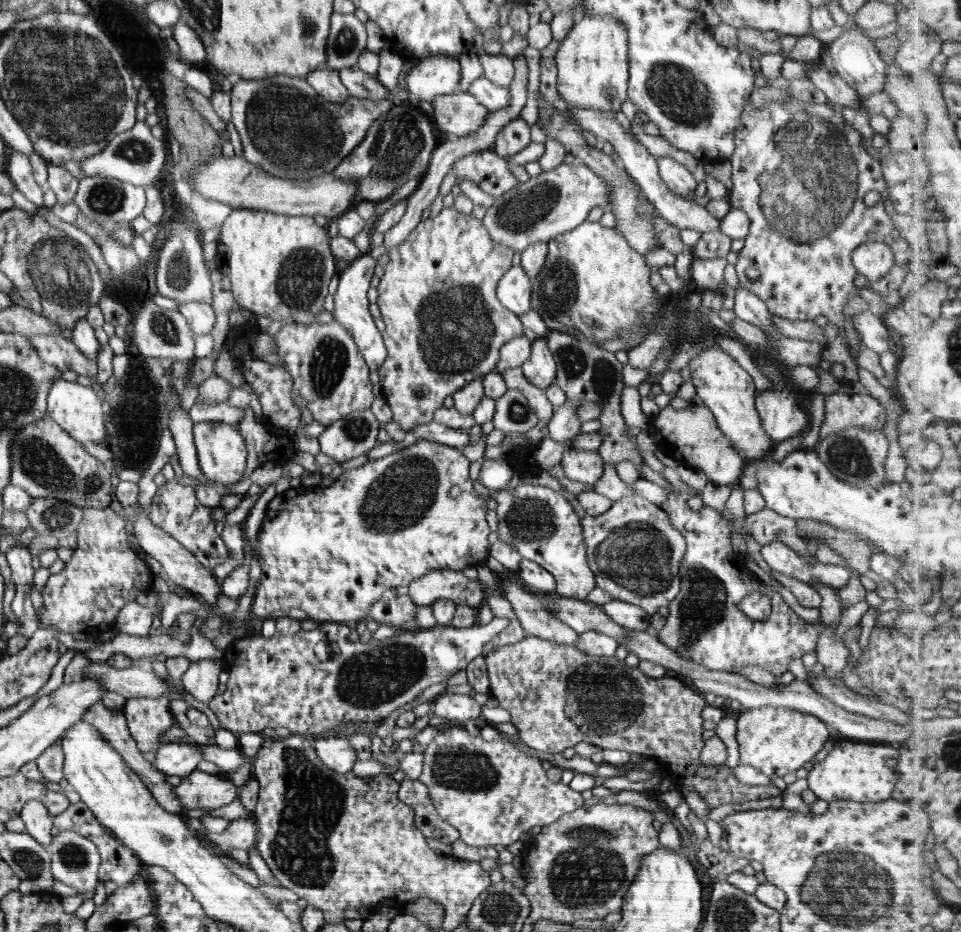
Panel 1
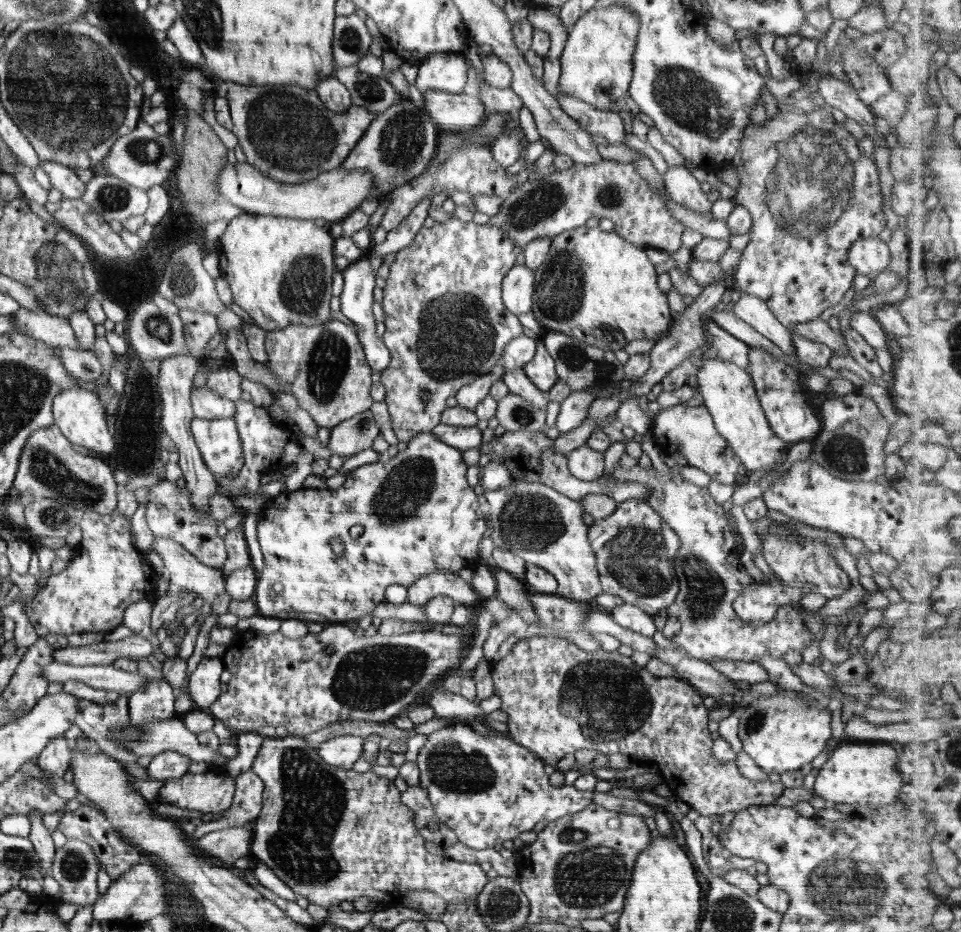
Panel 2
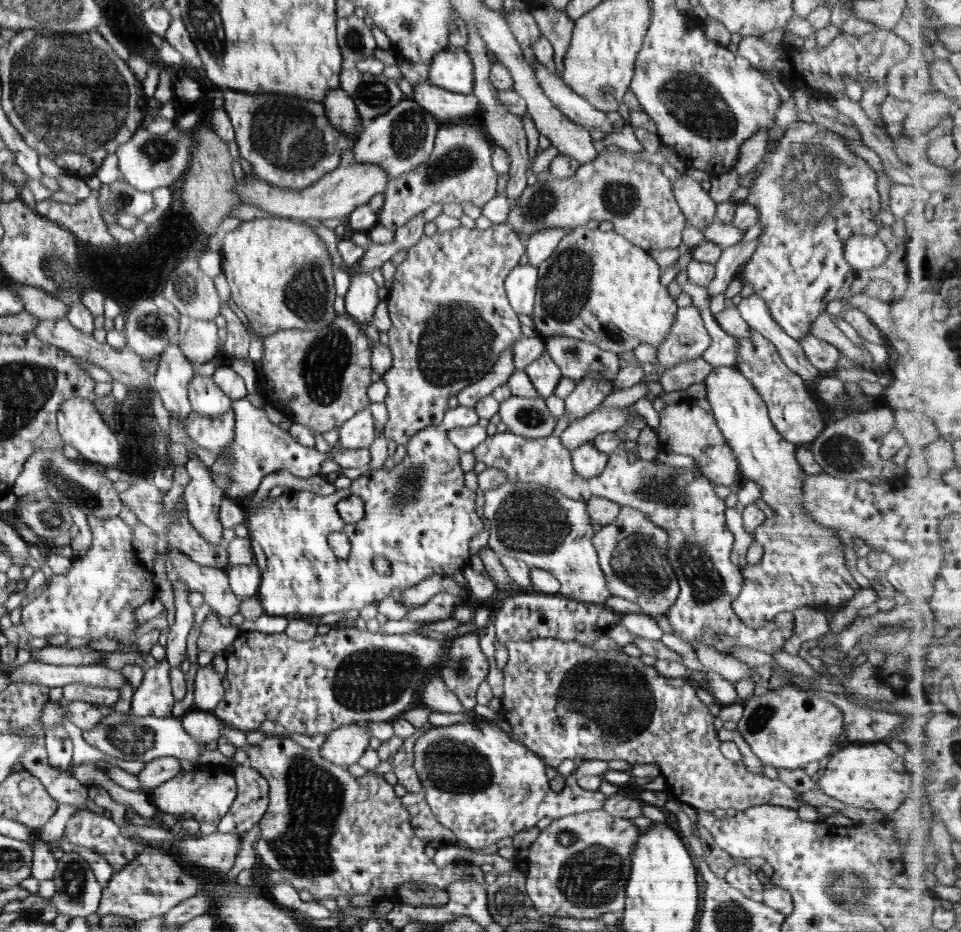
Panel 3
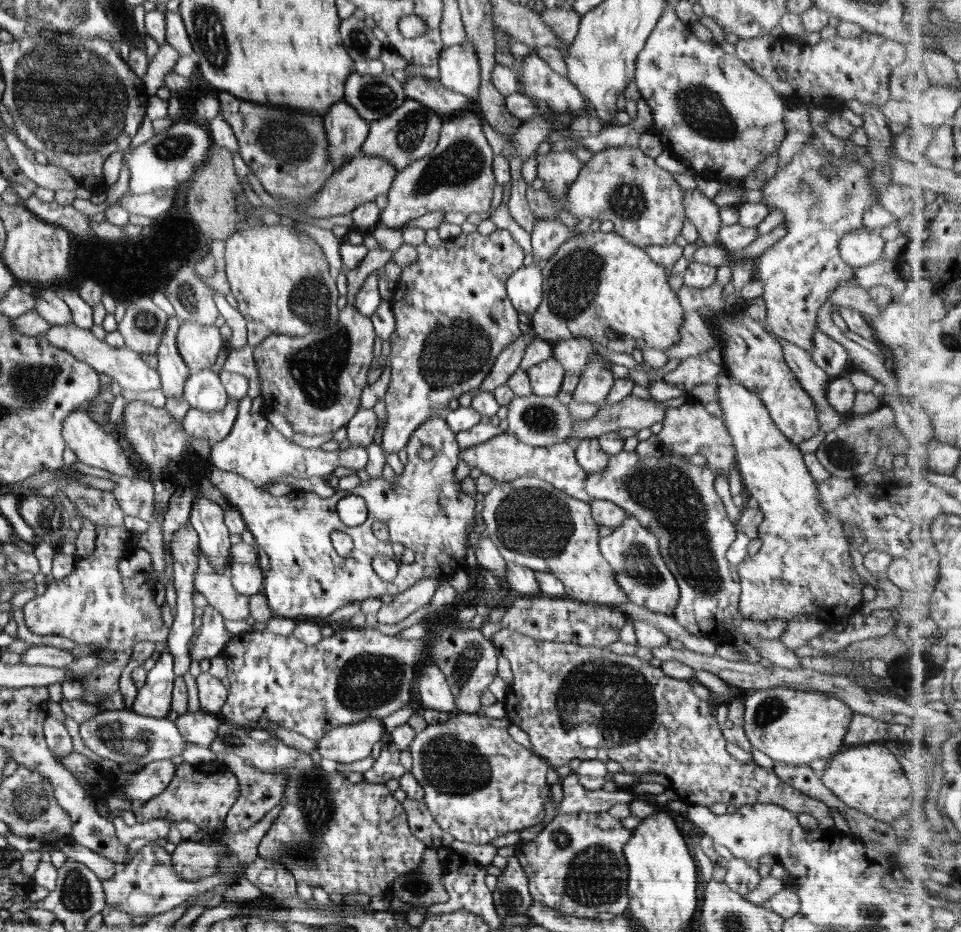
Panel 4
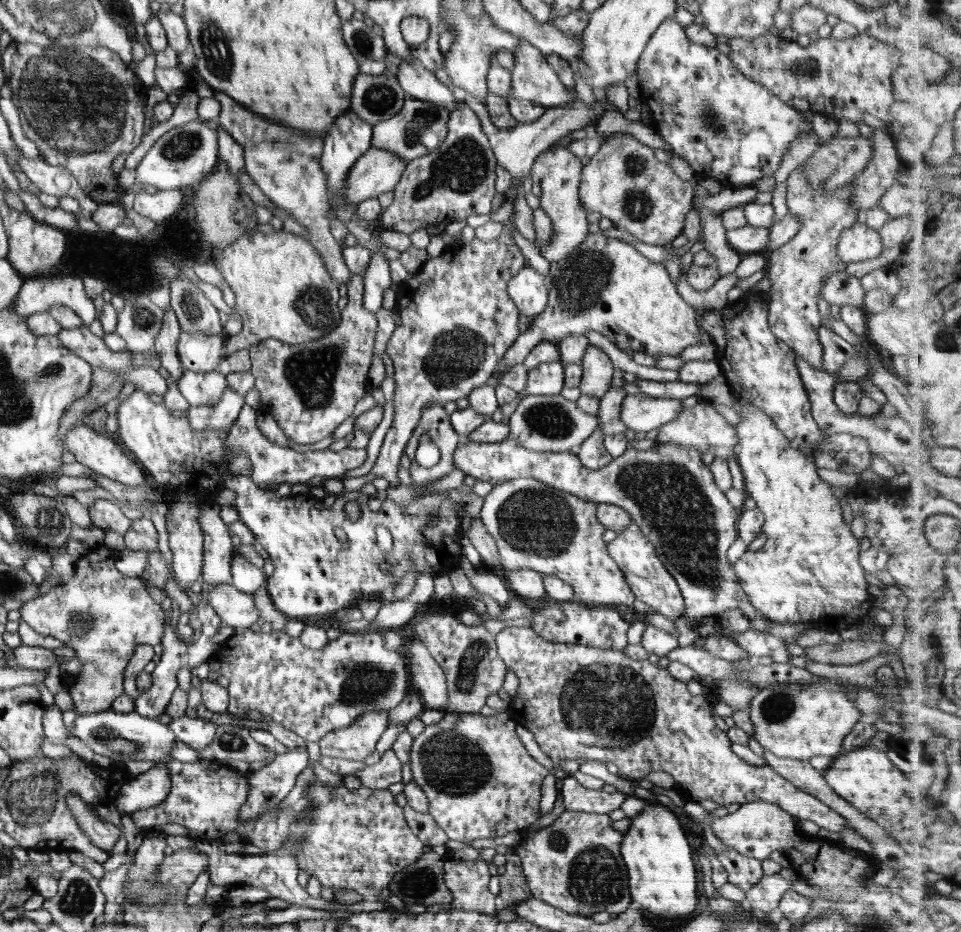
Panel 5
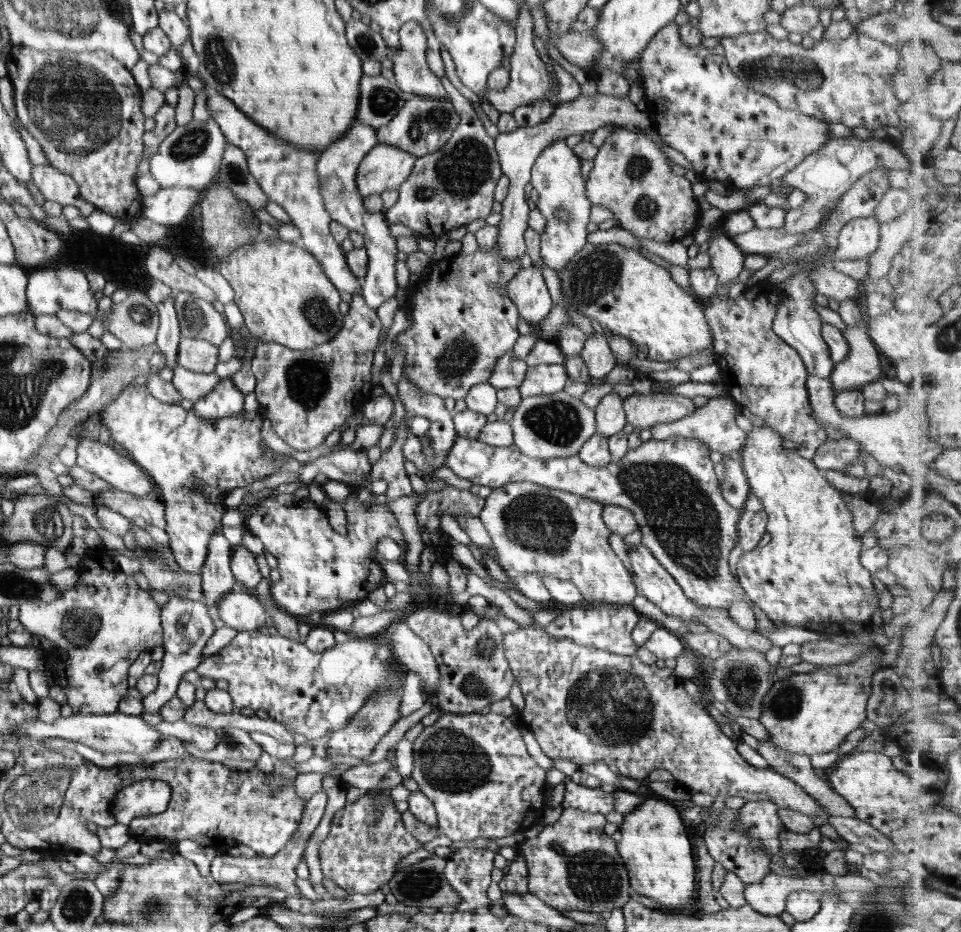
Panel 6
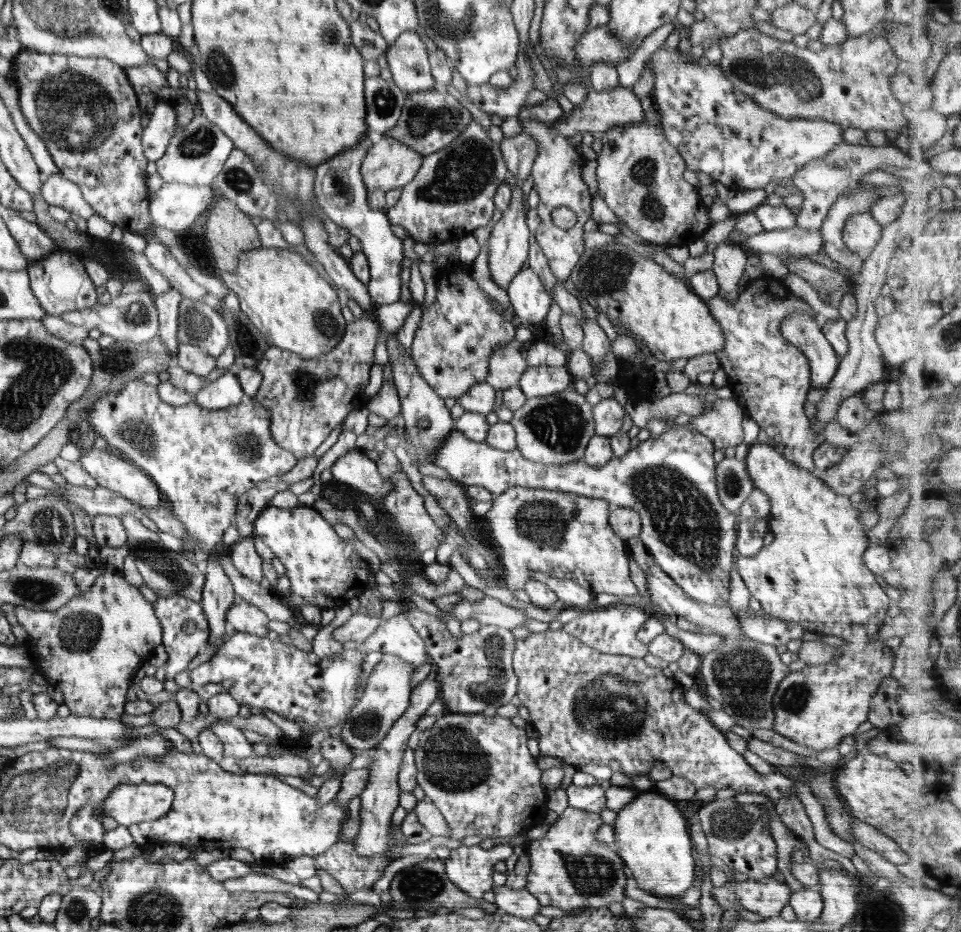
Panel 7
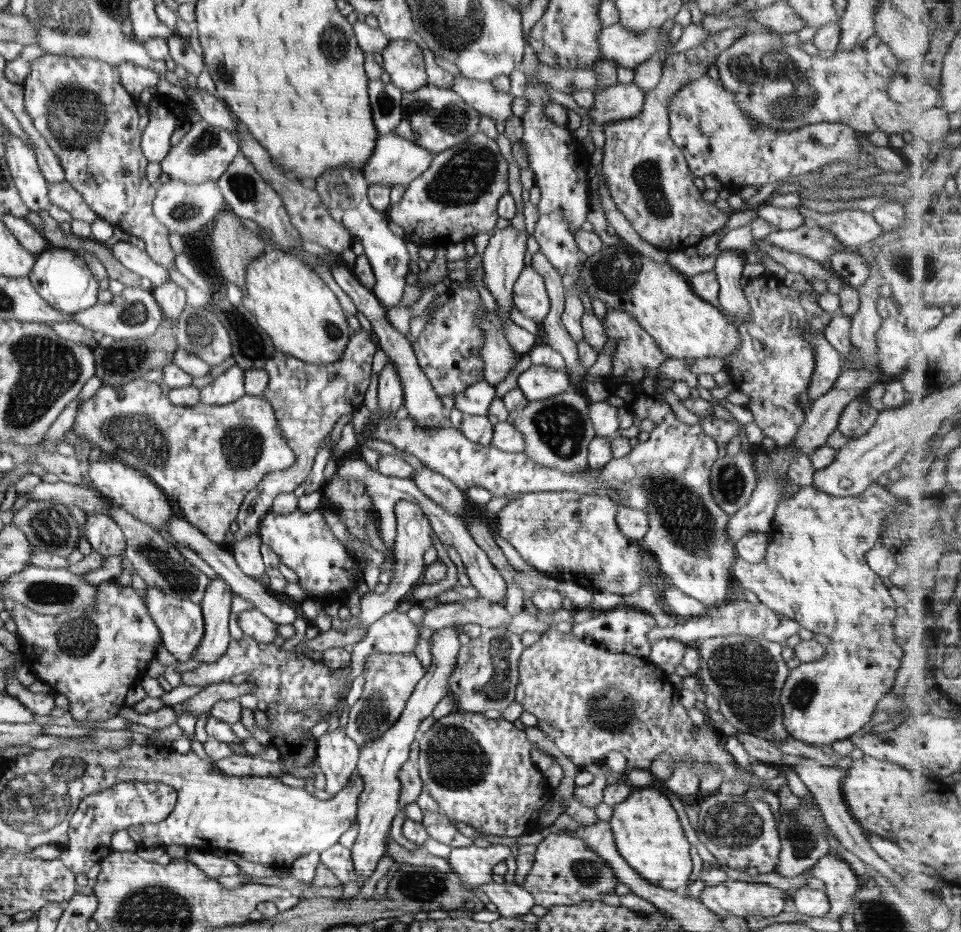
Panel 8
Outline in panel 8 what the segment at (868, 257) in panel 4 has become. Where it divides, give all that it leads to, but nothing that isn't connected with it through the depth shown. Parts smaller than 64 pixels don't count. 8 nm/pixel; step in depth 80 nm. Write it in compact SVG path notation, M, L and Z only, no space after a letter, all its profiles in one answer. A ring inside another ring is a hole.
M798 205L805 220L830 231L843 246L864 246L881 236L884 231L872 217L862 210L842 210L835 214L820 214Z

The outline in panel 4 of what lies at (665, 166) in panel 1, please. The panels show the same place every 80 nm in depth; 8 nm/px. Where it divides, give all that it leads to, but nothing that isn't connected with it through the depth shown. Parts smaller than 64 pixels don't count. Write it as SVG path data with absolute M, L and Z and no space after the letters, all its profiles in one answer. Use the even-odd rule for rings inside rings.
M696 188L684 190L683 194L684 213L686 213L686 219L697 228L699 243L723 247L717 237L722 227L718 206Z

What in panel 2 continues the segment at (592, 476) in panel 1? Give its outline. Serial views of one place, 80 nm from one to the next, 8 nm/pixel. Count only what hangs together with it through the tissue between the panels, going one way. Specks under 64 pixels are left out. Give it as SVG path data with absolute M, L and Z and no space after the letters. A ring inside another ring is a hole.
M584 444L567 455L567 465L571 475L584 482L599 480L605 472L605 453Z

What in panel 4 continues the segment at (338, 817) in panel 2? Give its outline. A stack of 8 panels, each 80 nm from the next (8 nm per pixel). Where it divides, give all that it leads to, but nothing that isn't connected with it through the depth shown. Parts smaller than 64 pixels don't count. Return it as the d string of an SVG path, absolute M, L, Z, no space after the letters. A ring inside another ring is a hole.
M221 721L215 741L209 748L219 758L222 754L232 752L242 761L250 760L252 767L256 769L270 773L285 771L288 775L283 798L268 817L267 830L258 844L257 853L262 858L281 862L294 875L297 883L305 882L313 888L322 888L328 894L358 892L370 897L389 891L391 884L399 876L414 872L421 865L427 846L412 834L403 803L394 797L386 784L374 784L366 780L352 783L346 778L347 774L338 770L325 772L312 762L310 754L298 752L274 736L269 741L254 740L249 735L249 730Z

